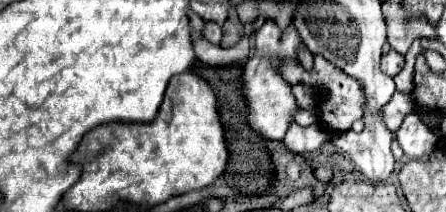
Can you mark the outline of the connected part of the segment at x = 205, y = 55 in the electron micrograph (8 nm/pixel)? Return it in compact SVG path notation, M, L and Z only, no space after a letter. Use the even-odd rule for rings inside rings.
M245 34L238 44L228 49L213 45L207 39L195 39L193 49L195 49L195 55L199 57L199 61L203 61L207 65L229 65L249 54L249 35Z

